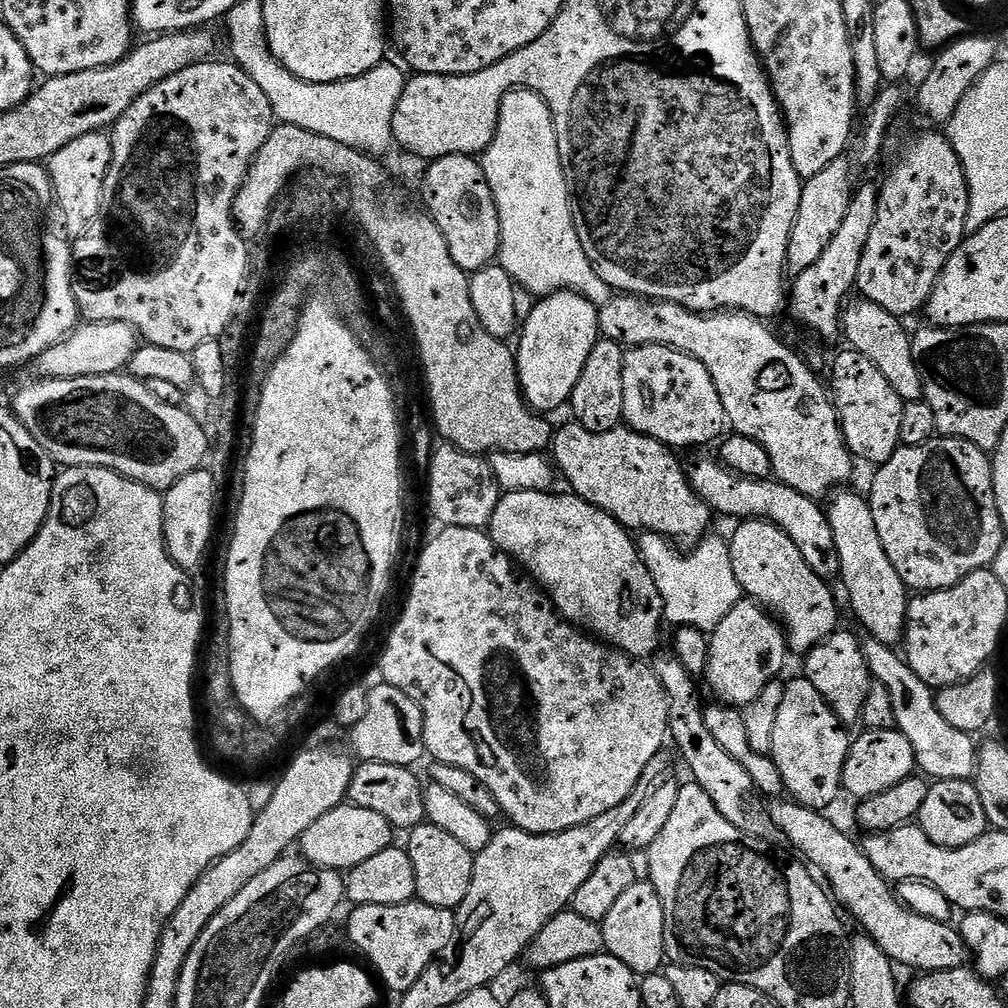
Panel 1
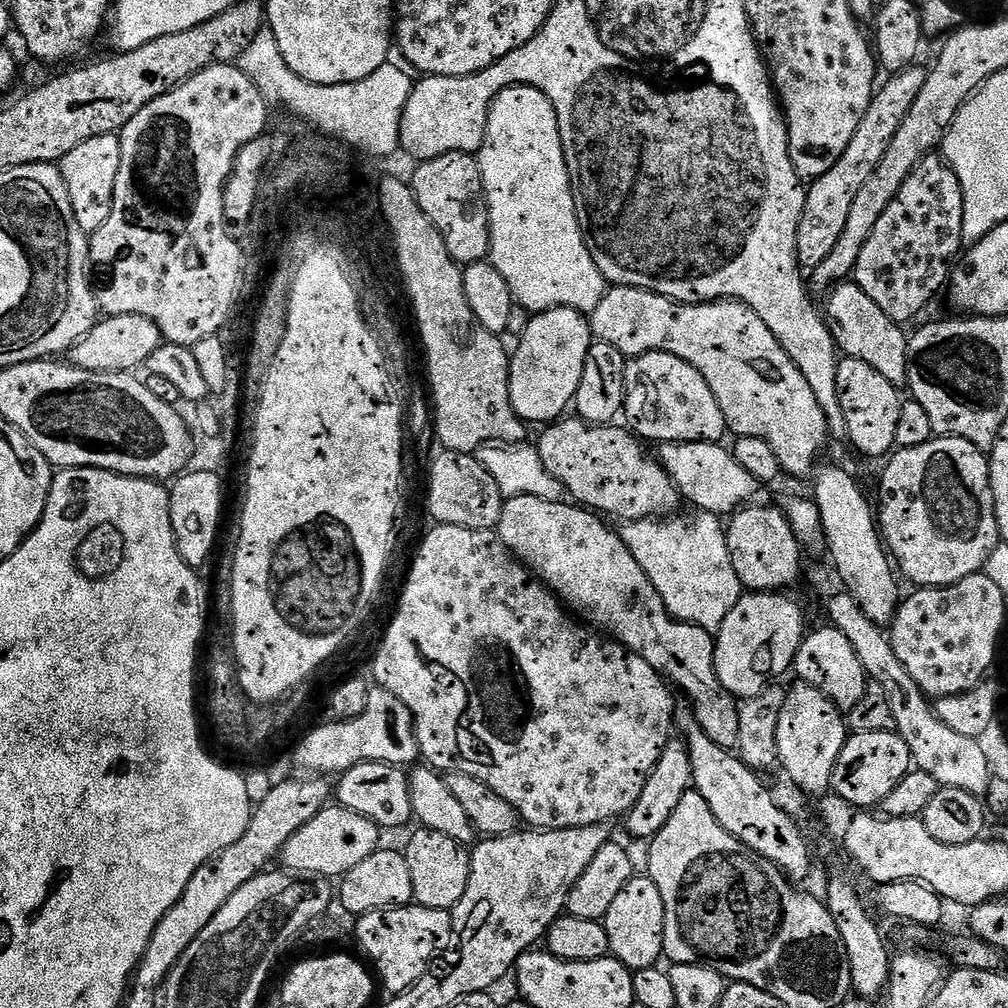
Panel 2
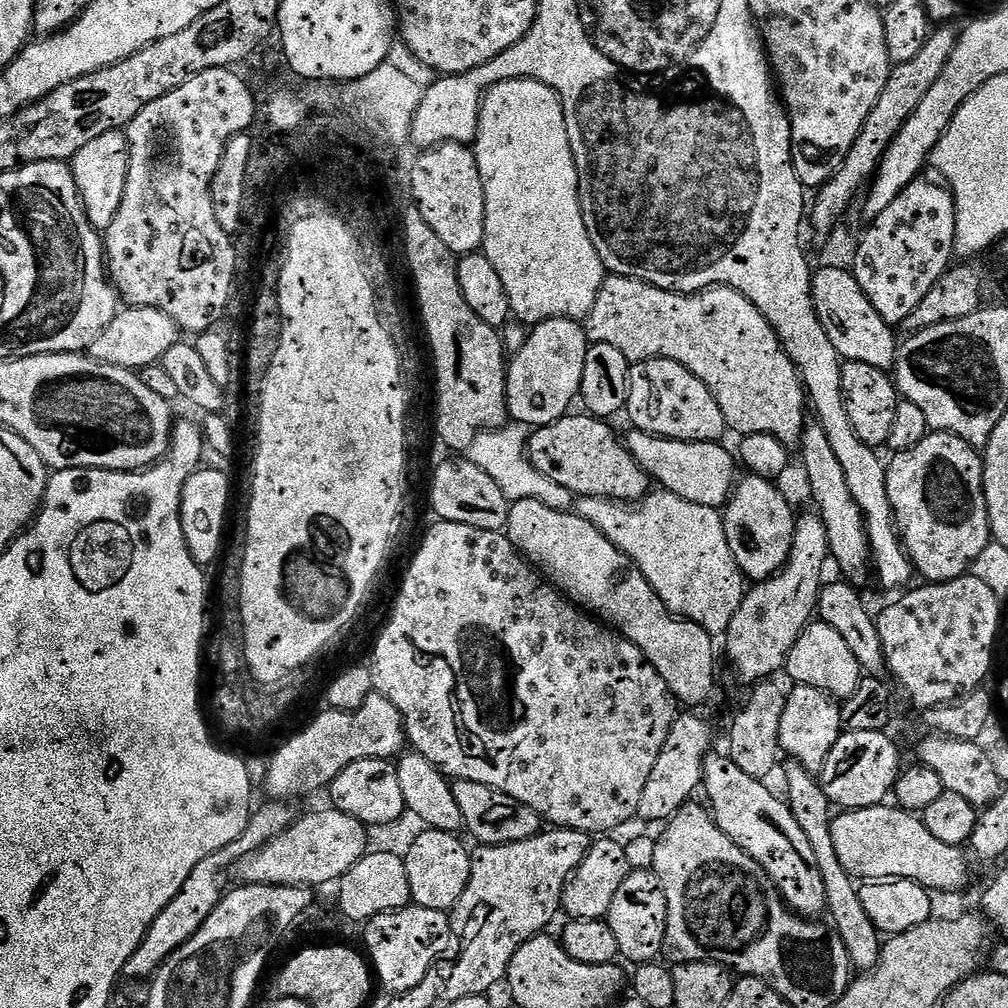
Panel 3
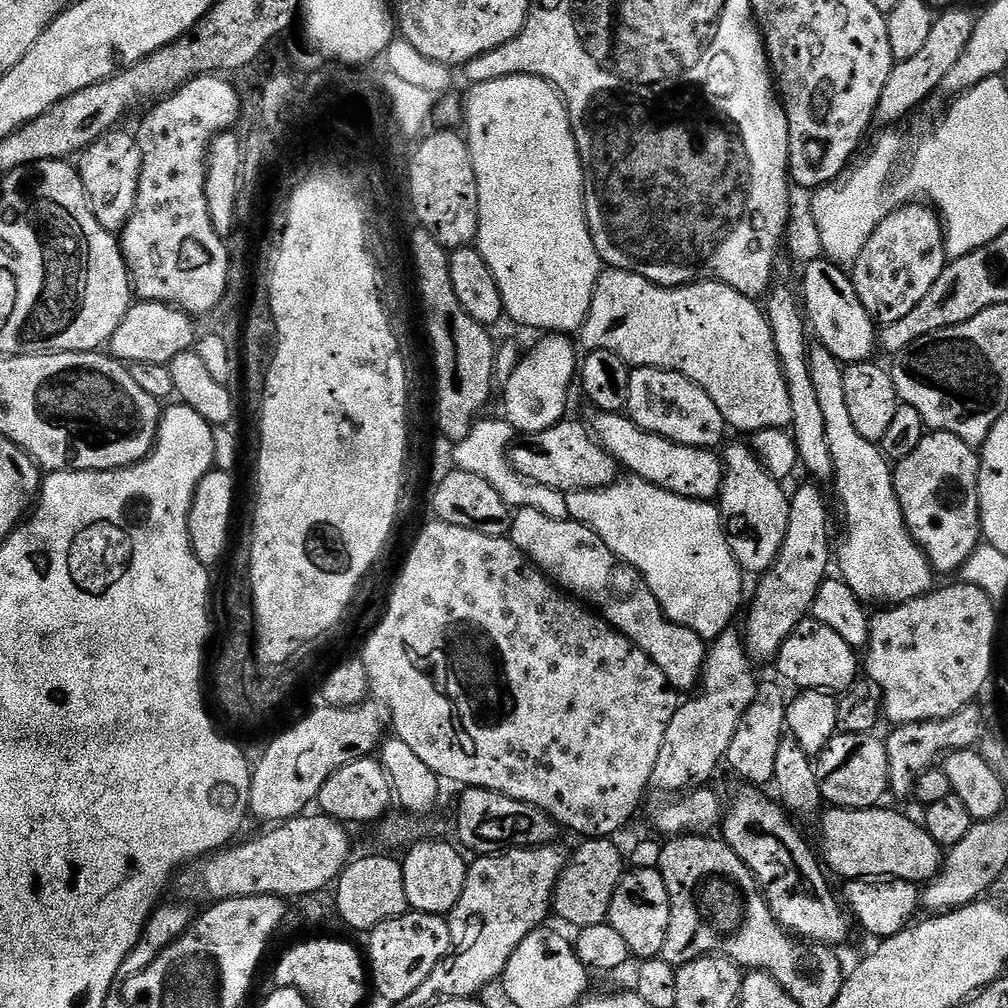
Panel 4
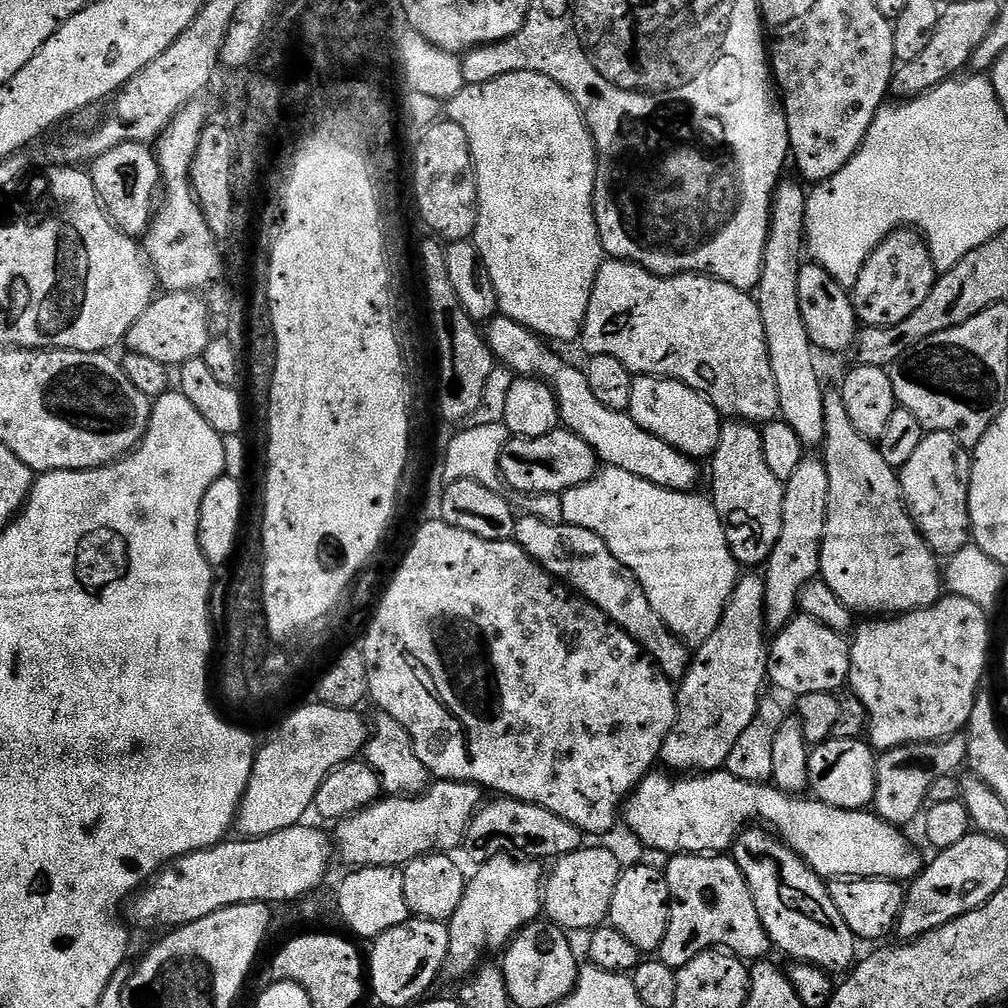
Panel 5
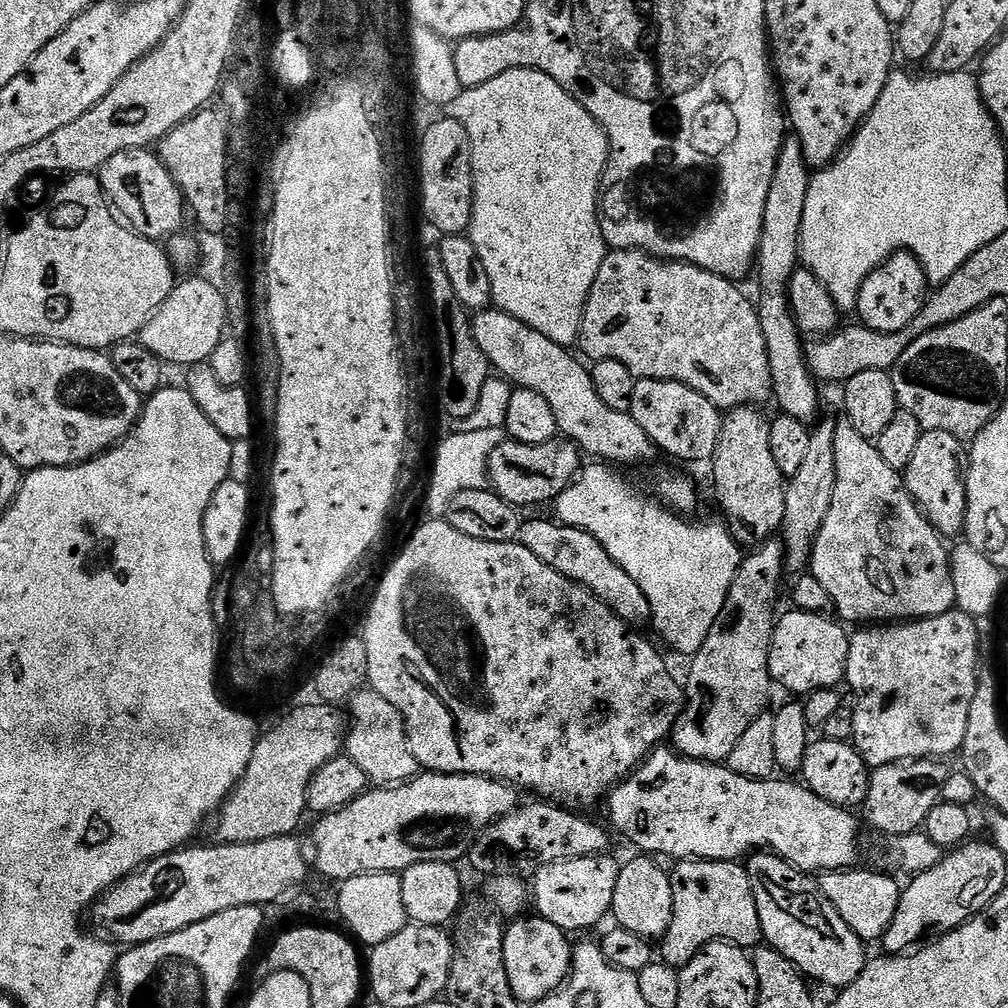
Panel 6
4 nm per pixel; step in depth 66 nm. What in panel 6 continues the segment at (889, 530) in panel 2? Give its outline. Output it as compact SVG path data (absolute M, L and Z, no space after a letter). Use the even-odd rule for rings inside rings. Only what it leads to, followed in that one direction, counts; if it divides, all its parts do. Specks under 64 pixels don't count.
M942 430L924 431L922 438L918 438L914 458L910 458L910 466L904 469L902 475L912 499L941 536L951 538L964 532L968 486L966 448L962 441L954 438L954 434L946 434Z

